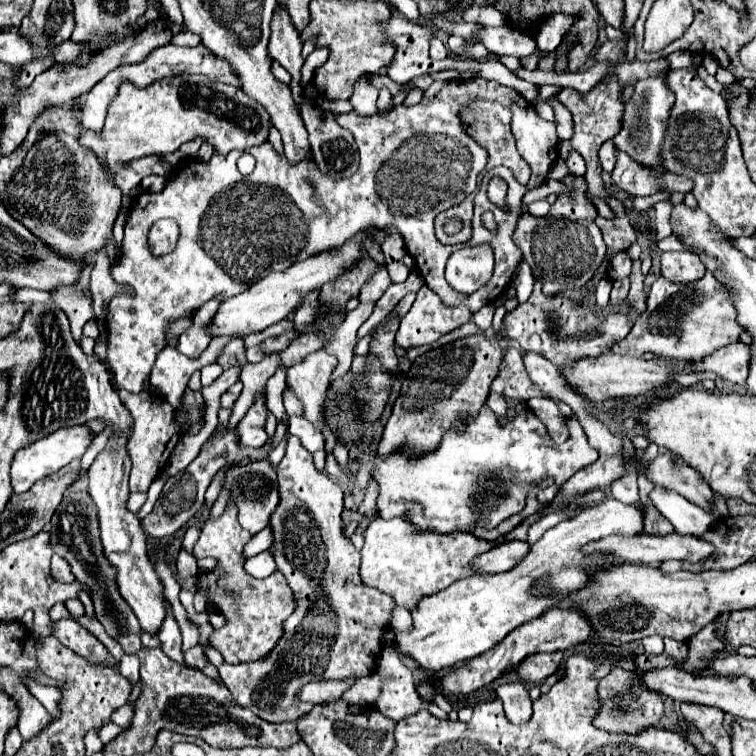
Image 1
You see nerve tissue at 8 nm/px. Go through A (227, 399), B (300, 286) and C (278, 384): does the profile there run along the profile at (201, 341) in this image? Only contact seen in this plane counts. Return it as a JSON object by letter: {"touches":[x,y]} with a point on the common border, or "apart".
{"A":"apart","B":{"touches":[210,320]},"C":"apart"}

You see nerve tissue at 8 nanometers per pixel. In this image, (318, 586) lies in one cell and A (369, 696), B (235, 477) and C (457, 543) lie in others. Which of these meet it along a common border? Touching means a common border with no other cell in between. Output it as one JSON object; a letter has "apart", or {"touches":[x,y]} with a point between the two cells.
{"A":{"touches":[365,676]},"B":{"touches":[279,495]},"C":{"touches":[371,586]}}

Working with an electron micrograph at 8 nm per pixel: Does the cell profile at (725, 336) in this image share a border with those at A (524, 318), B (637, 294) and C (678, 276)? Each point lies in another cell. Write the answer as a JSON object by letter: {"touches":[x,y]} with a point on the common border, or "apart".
{"A":{"touches":[626,335]},"B":{"touches":[645,305]},"C":{"touches":[682,283]}}

